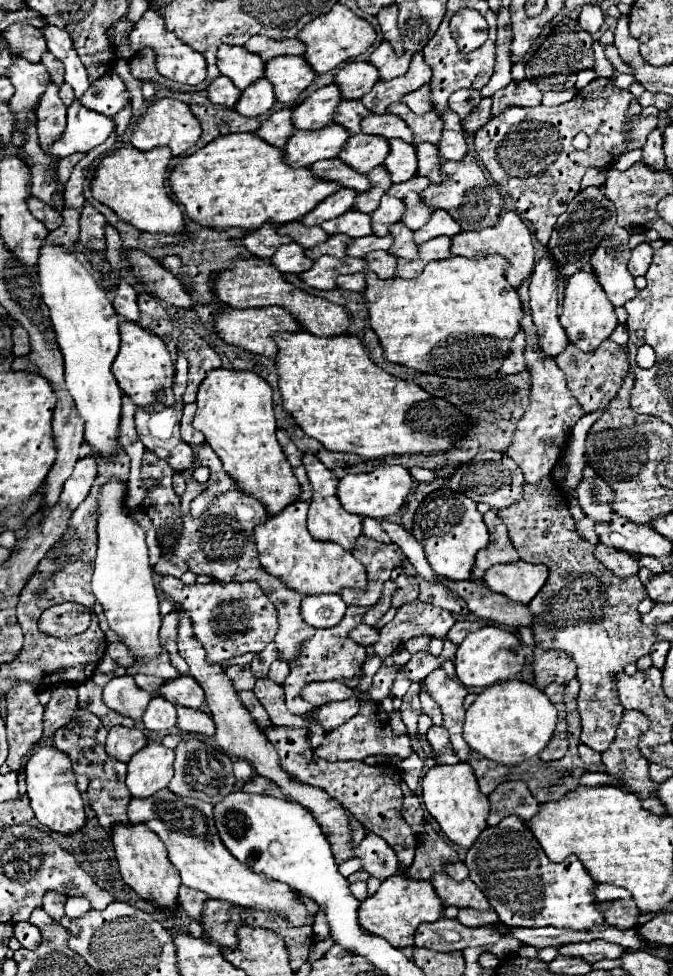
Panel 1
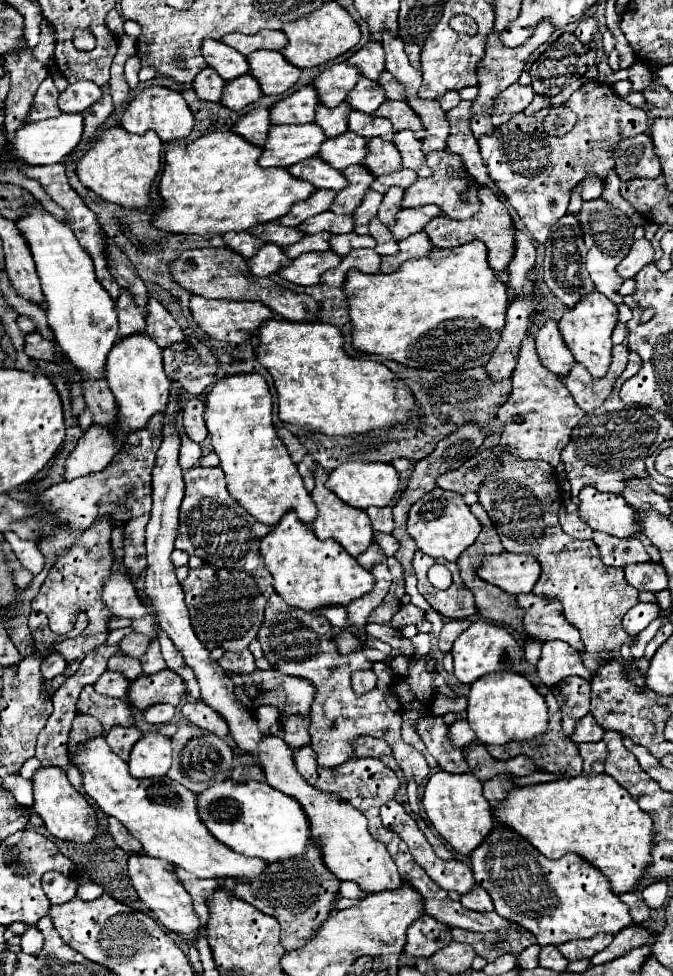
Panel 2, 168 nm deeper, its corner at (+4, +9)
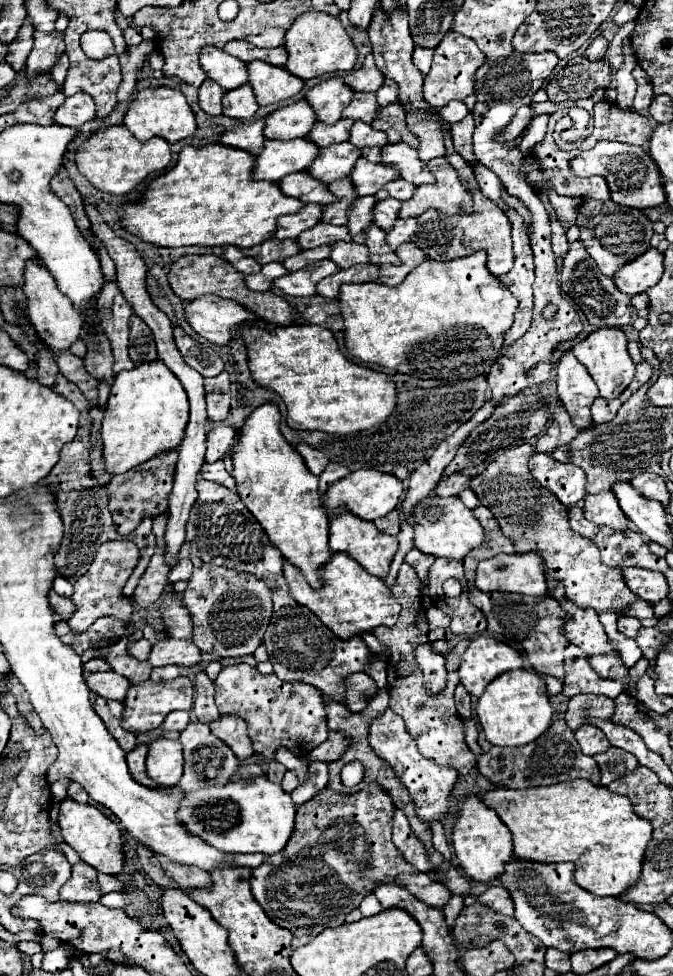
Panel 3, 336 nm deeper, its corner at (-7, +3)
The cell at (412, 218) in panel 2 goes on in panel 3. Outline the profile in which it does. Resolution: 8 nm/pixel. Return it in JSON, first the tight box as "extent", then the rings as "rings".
{"extent":[386,218,416,250],"rings":[[[408,218],[408,220],[396,220],[394,222],[394,228],[386,234],[386,242],[388,242],[388,246],[392,248],[392,250],[396,250],[402,242],[408,242],[410,240],[410,236],[414,234],[414,230],[416,230],[416,218]]]}

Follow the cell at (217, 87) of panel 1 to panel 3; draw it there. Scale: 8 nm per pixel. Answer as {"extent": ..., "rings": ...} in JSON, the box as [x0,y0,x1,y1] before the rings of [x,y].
{"extent":[198,78,224,116],"rings":[[[206,78],[198,92],[198,104],[206,114],[218,116],[218,114],[222,114],[222,104],[220,104],[222,96],[224,96],[224,90],[214,80]]]}

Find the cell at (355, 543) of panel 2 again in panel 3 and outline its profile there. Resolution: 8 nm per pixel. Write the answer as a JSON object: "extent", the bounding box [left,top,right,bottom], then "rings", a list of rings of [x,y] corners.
{"extent":[330,512,398,580],"rings":[[[344,512],[342,516],[336,516],[330,524],[330,550],[332,552],[346,552],[360,566],[364,566],[370,574],[384,580],[388,576],[390,562],[398,550],[398,540],[396,540],[396,536],[388,536],[388,534],[380,532],[372,522],[364,522],[356,516],[352,516],[350,512]]]}

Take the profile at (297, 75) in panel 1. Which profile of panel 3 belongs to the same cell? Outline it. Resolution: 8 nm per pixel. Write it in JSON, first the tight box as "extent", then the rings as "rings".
{"extent":[248,60,304,106],"rings":[[[254,60],[248,66],[248,84],[252,86],[256,94],[256,102],[260,106],[268,106],[286,98],[296,96],[304,82],[284,68],[276,68],[270,64],[264,64],[260,60]]]}

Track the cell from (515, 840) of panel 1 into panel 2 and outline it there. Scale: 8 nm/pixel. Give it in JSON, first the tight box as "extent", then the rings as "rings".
{"extent":[469,820,635,946],"rings":[[[497,820],[491,834],[469,858],[473,876],[489,892],[495,912],[533,932],[541,946],[559,946],[573,938],[591,938],[599,932],[617,934],[625,926],[635,924],[629,916],[629,906],[611,890],[603,872],[577,854],[549,860],[521,834],[515,834],[513,828]]]}

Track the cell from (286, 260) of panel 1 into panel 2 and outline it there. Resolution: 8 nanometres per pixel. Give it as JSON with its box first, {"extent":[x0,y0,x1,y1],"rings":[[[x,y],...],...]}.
{"extent":[251,244,293,276],"rings":[[[265,244],[253,258],[251,258],[251,274],[255,276],[269,276],[285,266],[289,266],[293,260],[287,258],[285,250],[281,246]]]}

